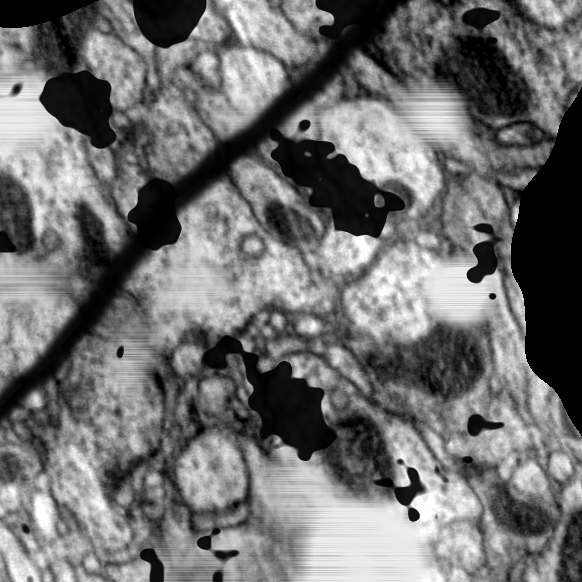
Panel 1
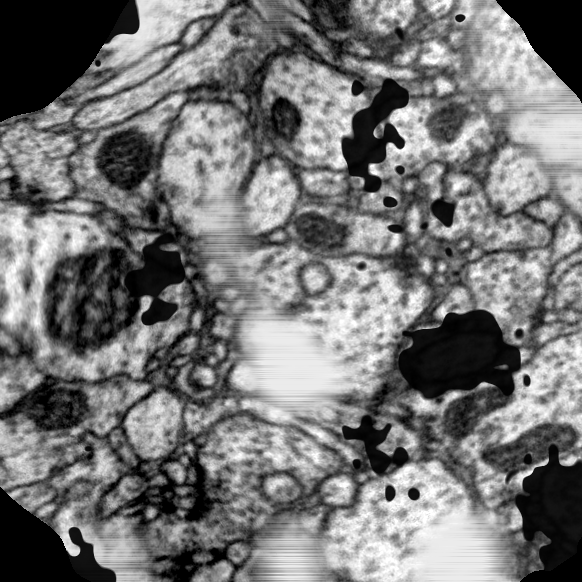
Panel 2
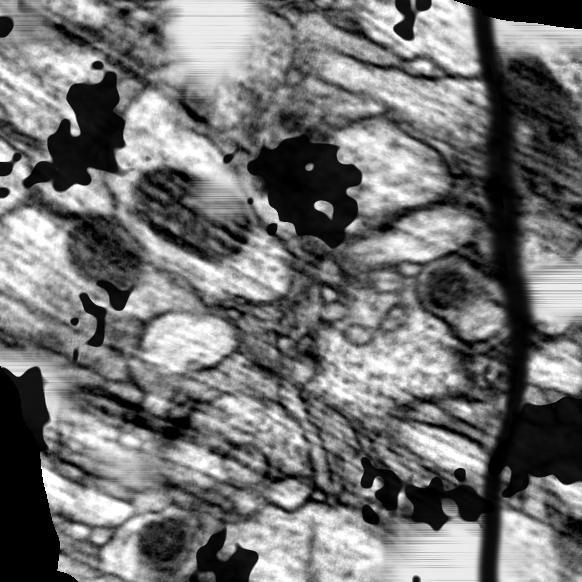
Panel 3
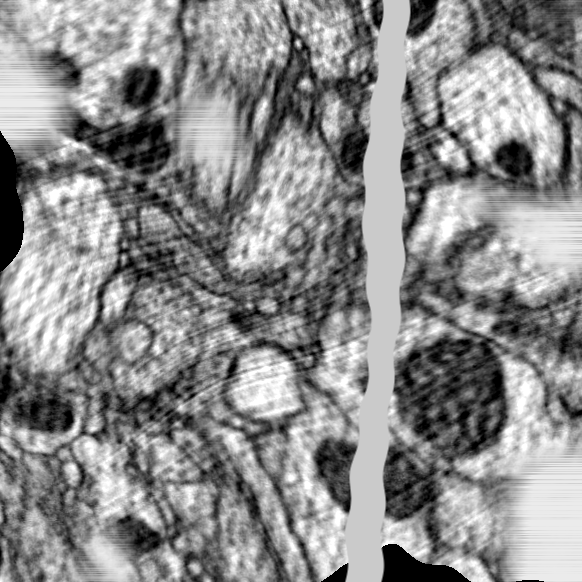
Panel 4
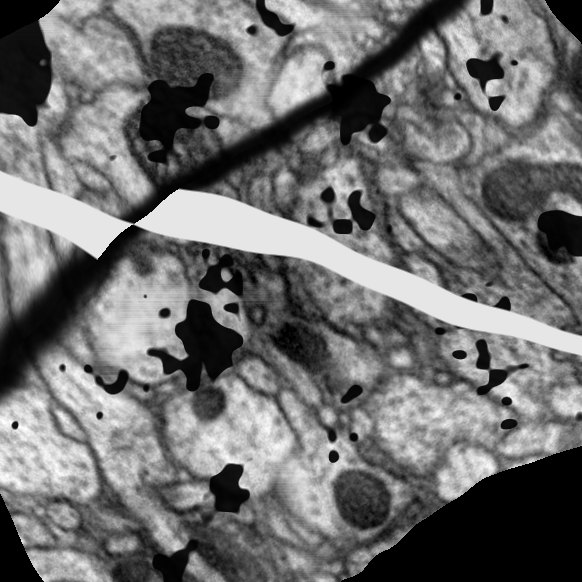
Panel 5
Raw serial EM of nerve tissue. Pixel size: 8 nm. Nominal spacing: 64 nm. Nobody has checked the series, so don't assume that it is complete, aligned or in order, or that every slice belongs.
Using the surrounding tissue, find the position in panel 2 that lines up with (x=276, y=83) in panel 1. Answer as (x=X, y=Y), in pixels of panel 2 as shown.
(x=496, y=162)

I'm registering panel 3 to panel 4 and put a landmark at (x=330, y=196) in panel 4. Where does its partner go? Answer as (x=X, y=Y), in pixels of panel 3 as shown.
(x=396, y=310)

